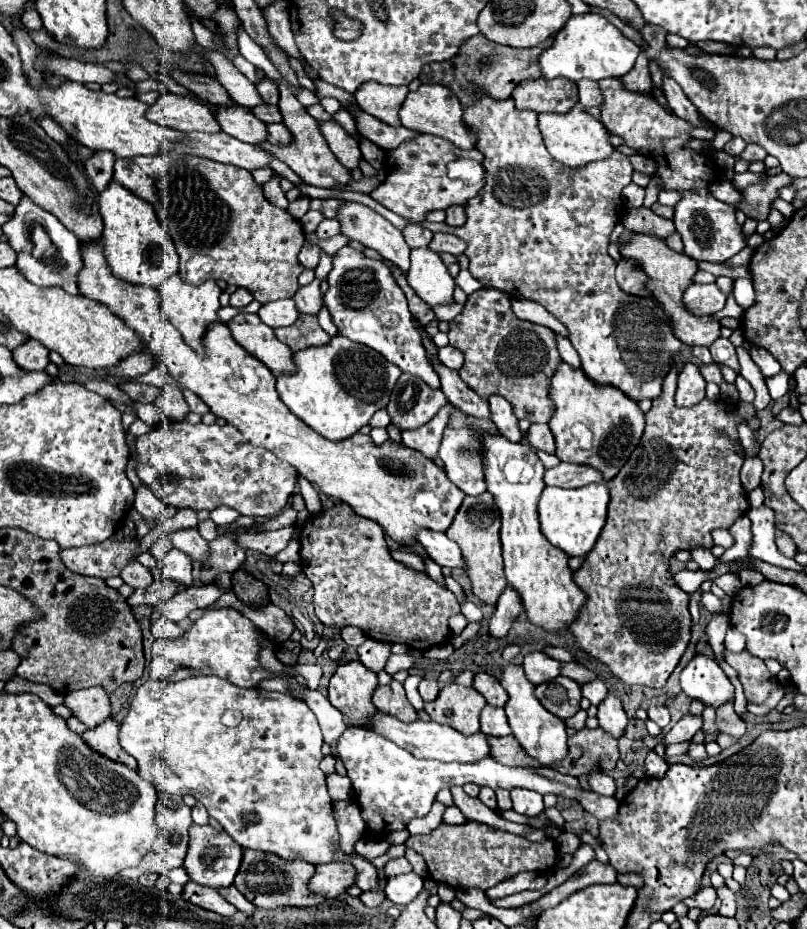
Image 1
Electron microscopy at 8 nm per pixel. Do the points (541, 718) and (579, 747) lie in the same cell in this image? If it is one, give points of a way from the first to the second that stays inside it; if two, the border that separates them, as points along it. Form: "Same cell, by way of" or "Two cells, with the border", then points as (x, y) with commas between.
Two cells, with the border (554, 768), (555, 765), (558, 765), (562, 760), (564, 760), (566, 756), (568, 756), (569, 737)

